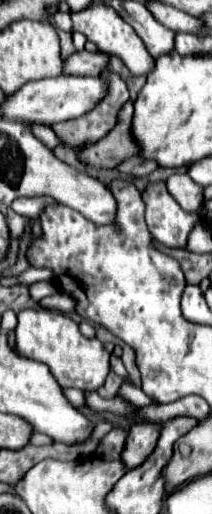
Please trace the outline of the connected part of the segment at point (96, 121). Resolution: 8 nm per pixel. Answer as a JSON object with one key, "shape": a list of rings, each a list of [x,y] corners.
{"shape":[[[111,71],[103,73],[107,81],[111,81],[111,93],[107,93],[107,99],[95,107],[95,111],[71,119],[65,123],[57,123],[53,131],[63,139],[65,147],[77,149],[79,143],[93,143],[101,137],[105,137],[117,123],[117,113],[121,107],[129,101],[129,91],[127,85],[119,79],[119,75],[113,75]]]}

